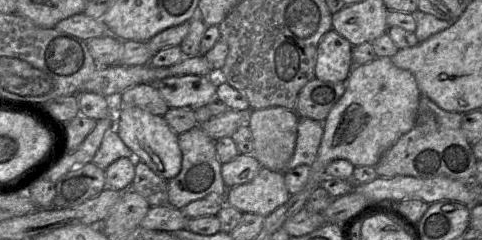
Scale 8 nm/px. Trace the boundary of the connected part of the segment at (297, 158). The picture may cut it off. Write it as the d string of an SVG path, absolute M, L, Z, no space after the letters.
M299 117L295 151L286 164L284 172L299 165L311 166L316 158L324 133L323 123L305 117Z

